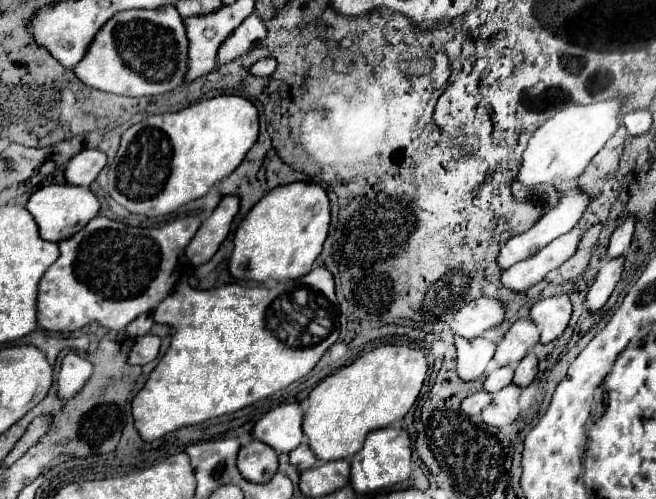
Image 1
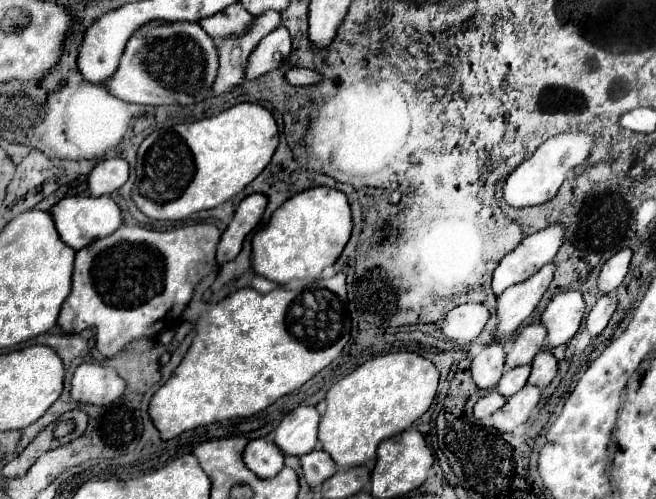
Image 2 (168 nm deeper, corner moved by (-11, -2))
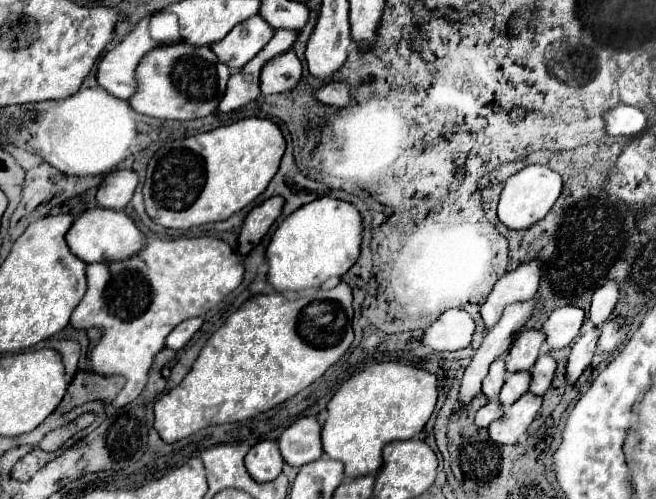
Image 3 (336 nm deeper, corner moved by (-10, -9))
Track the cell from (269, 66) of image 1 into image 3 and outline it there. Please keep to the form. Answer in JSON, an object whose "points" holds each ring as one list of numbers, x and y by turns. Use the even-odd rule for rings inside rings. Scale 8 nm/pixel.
{"points":[[331,82,331,84,323,84,321,88,317,88,313,92,313,96,329,106,347,106,351,102,351,94,349,94,349,86,341,84,341,82]]}

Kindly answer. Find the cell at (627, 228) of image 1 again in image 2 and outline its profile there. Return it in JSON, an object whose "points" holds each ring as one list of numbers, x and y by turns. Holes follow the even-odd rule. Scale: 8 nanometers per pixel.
{"points":[[624,247,622,251,618,251,614,257,610,257,600,271,598,277,598,293,600,295,610,295,618,289,618,285,624,281,626,273,628,273,628,265,632,259,632,251,628,247]]}

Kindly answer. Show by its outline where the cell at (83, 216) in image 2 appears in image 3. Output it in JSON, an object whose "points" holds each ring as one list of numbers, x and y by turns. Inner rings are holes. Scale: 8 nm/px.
{"points":[[99,206,79,214,67,230,67,246,83,262,109,262,113,258,127,258,127,254,139,252,139,246,143,246,143,242,145,238,141,230,125,212]]}

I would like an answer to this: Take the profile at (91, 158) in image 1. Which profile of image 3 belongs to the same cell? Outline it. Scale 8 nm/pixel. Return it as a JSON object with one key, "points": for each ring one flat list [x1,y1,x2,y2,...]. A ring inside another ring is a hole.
{"points":[[113,170,105,176,97,190,97,204,101,208,111,208,111,210,123,210,135,188,137,188,137,174,133,170]]}

